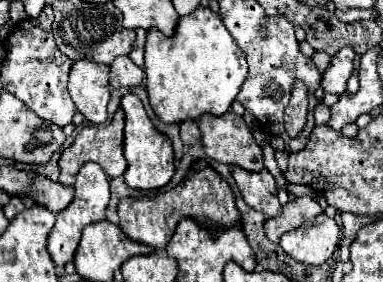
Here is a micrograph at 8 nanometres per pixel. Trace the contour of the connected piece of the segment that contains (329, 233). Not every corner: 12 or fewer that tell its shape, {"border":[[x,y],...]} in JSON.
{"border":[[326,213],[286,233],[282,249],[320,265],[334,255],[340,227]]}

